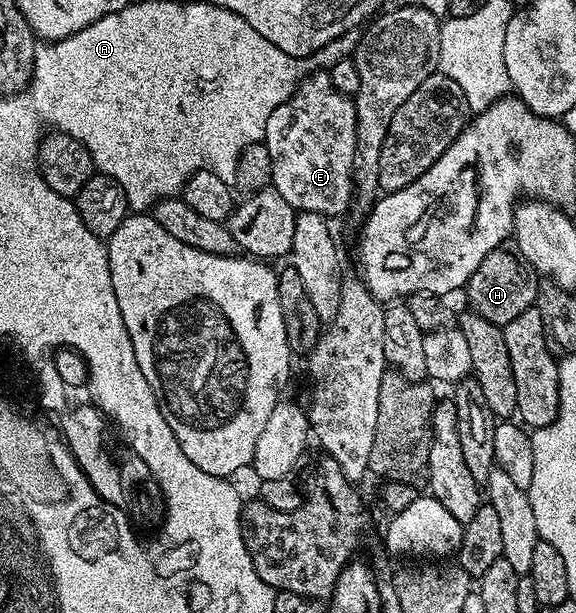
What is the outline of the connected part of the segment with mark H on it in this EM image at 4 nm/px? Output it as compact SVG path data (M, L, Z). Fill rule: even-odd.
M500 247L489 251L485 259L481 259L481 267L473 271L473 275L467 281L465 294L470 312L481 315L481 319L489 319L489 323L497 326L505 326L513 323L521 311L532 308L537 299L539 282L541 278L535 268L514 247Z

